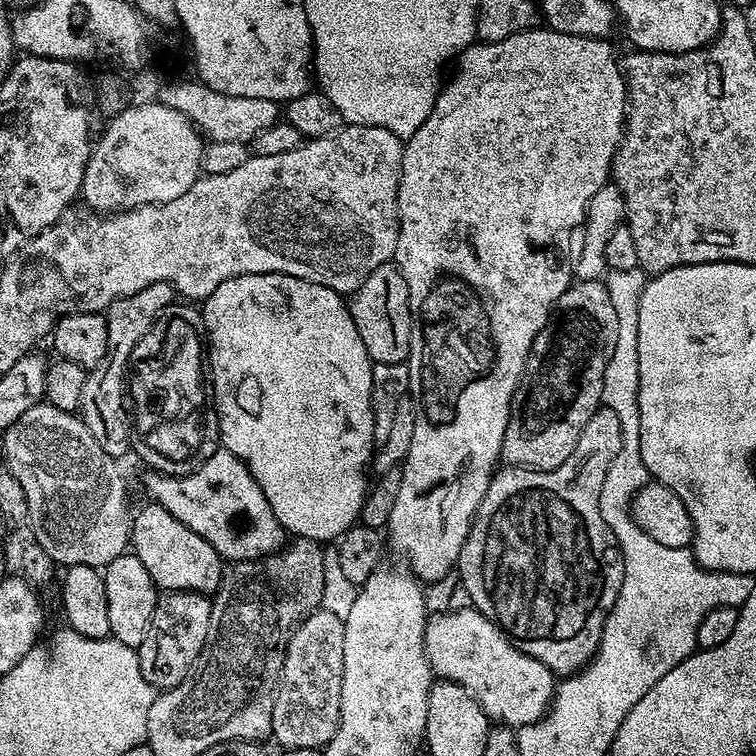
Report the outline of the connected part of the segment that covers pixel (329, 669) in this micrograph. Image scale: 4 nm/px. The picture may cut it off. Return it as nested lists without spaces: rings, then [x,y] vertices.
[[[323,610],[309,612],[288,637],[284,669],[274,693],[272,736],[284,750],[318,748],[334,738],[342,702],[342,642],[344,621]]]

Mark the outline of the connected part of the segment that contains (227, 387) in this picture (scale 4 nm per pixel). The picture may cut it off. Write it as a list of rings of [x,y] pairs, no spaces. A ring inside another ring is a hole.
[[[277,272],[242,274],[222,282],[222,286],[218,286],[218,290],[214,290],[214,294],[203,301],[202,315],[206,333],[206,360],[210,365],[210,396],[220,423],[223,451],[234,454],[247,464],[258,486],[262,486],[262,494],[266,494],[266,502],[270,502],[270,510],[274,510],[274,516],[284,527],[285,533],[301,540],[339,541],[359,521],[364,498],[370,491],[368,472],[374,455],[374,414],[370,398],[373,363],[366,354],[366,346],[362,346],[362,338],[358,338],[358,326],[354,326],[354,318],[348,312],[345,297],[318,282],[283,276]]]

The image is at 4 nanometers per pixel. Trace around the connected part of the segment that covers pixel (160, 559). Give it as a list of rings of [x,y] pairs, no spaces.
[[[148,502],[140,513],[130,520],[130,548],[142,566],[150,570],[150,578],[157,589],[169,592],[202,592],[215,593],[224,575],[225,565],[222,558],[190,526],[182,526],[174,514],[167,512],[162,506]]]

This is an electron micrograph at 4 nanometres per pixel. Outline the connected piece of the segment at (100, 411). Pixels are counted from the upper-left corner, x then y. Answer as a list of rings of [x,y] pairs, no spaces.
[[[151,284],[150,286],[146,286],[146,290],[138,290],[138,294],[130,294],[126,298],[118,298],[106,309],[106,319],[108,322],[106,346],[108,347],[108,353],[106,354],[106,358],[102,358],[102,362],[98,362],[98,366],[94,366],[88,372],[86,386],[82,386],[82,403],[79,406],[78,412],[84,421],[84,425],[90,430],[90,434],[94,434],[98,446],[102,446],[102,450],[106,450],[106,454],[110,454],[114,458],[121,458],[120,456],[126,455],[127,452],[129,455],[130,452],[130,444],[128,448],[130,412],[126,407],[126,373],[130,368],[132,351],[134,350],[134,346],[138,346],[140,339],[148,333],[152,323],[167,308],[171,308],[173,303],[174,293],[169,284]]]

